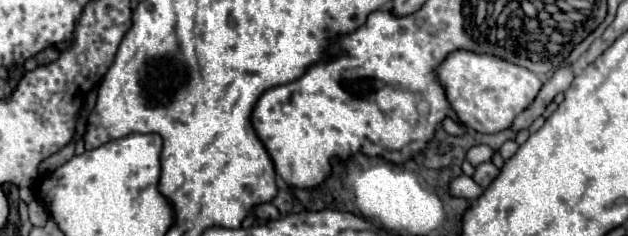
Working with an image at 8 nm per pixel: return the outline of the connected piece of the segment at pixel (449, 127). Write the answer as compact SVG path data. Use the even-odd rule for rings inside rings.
M446 117L446 119L442 121L442 127L444 127L444 131L450 133L450 135L466 135L466 127L464 127L462 123L450 119L450 117Z

